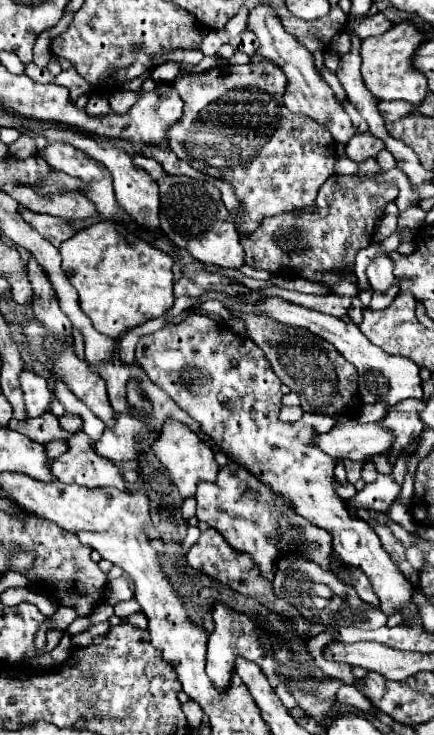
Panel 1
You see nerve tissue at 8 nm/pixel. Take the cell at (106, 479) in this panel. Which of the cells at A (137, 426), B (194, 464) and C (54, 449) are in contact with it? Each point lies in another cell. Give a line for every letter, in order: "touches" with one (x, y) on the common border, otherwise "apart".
A: touches (107, 458)
B: apart
C: touches (62, 453)

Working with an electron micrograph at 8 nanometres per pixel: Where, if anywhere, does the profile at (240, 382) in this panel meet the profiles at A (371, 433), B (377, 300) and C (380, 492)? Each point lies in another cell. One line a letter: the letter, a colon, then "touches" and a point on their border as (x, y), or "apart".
A: touches (322, 449)
B: apart
C: touches (349, 510)

